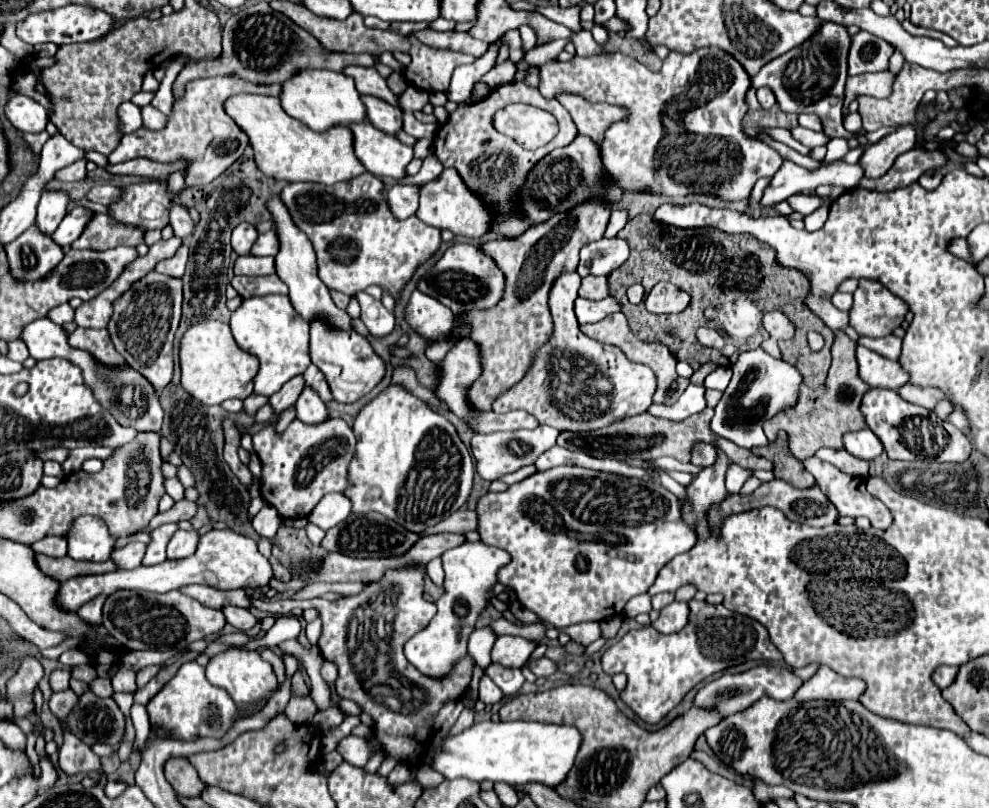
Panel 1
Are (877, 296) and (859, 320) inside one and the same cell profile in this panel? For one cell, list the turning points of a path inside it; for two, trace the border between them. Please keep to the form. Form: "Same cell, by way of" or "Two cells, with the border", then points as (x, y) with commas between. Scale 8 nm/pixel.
Same cell, by way of (871, 311)

